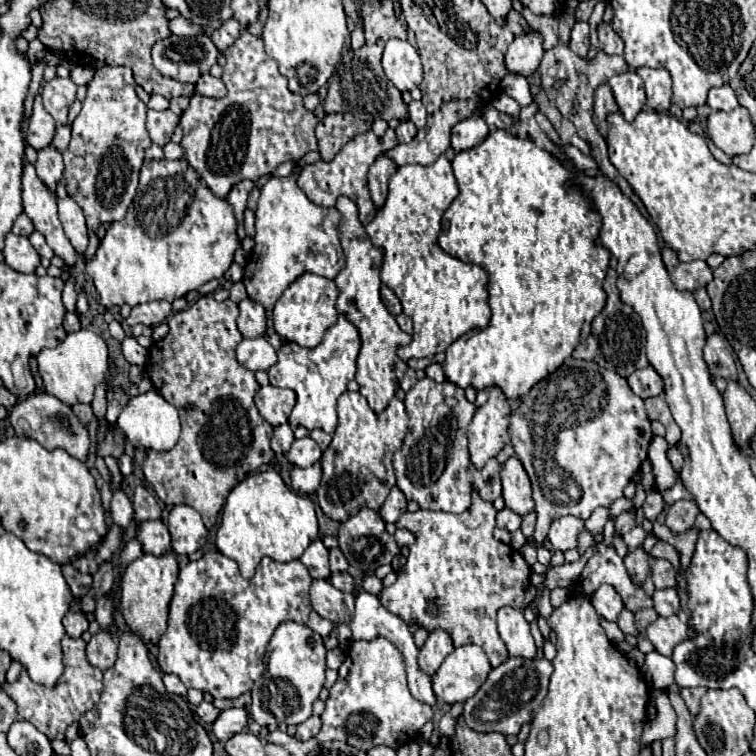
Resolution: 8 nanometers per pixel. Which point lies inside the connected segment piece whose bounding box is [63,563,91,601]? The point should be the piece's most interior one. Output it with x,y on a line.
79,584

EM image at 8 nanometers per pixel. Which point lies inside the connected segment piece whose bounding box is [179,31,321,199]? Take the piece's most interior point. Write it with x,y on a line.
260,124

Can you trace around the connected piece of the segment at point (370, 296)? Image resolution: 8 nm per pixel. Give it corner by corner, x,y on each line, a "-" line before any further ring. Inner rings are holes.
341,195
337,199
337,209
343,215
341,225
339,225
339,239
341,239
341,247
345,253
345,267
335,277
335,285
339,289
337,309
339,313
345,313
349,321
359,329
361,351
357,357
355,381
359,383
361,387
359,391
369,401
371,409
375,413
381,413
393,399
395,391
399,389
399,381
403,379
407,371
407,363
401,361
401,357
397,357
397,347
409,345
411,337
399,329
395,317
387,311
387,307
383,305
379,297
379,289
381,289
379,273
381,273
381,263
383,263
383,249
375,247
369,241
369,235
365,233
365,227
359,221
357,205
349,197

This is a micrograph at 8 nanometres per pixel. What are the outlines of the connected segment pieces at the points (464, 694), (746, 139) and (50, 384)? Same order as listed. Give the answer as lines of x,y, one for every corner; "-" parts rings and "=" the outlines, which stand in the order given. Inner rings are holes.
463,645
447,655
433,677
433,691
437,699
453,705
473,697
485,683
491,665
485,651
477,645
=
737,107
729,113
713,111
707,117
707,135
727,155
749,153
755,143
755,127
745,107
=
87,329
69,333
59,347
43,349
37,355
37,361
39,361
39,373
43,379
45,391
61,399
65,405
91,403
95,387
105,379
105,373
109,369
105,341
97,333
87,331

